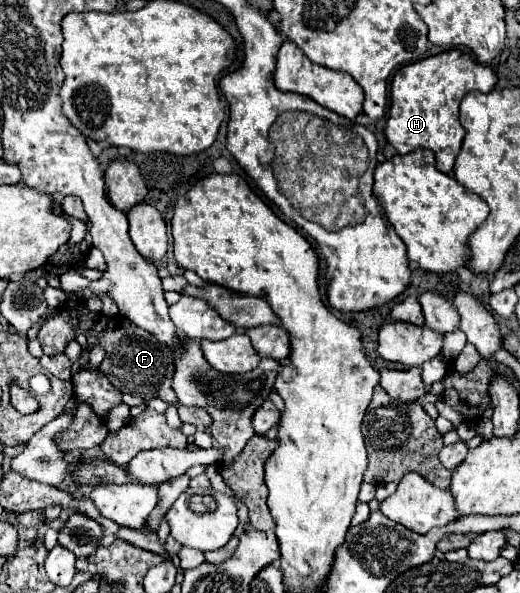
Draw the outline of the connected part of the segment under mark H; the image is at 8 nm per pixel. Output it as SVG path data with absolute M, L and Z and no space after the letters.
M460 50L440 52L436 56L402 66L392 78L390 114L386 120L386 140L398 150L408 154L416 148L428 148L436 156L436 168L448 174L454 168L454 160L460 152L466 130L458 120L458 104L466 92L490 92L496 86L496 74L492 68L474 62Z

